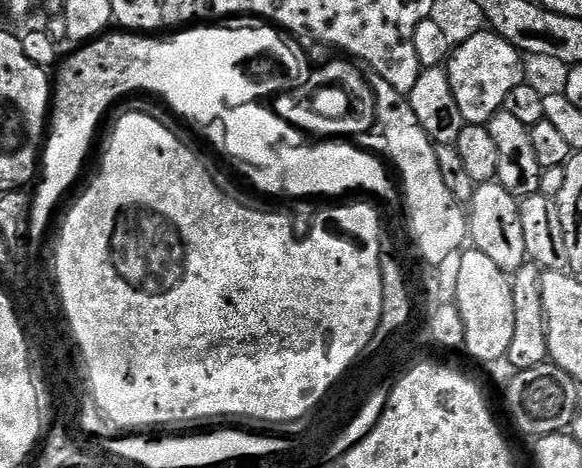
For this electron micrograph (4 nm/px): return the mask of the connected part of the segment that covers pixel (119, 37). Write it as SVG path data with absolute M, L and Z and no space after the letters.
M216 24L184 28L173 33L176 34L173 38L145 36L140 32L112 33L105 32L83 43L65 62L63 59L55 71L54 89L50 94L50 129L42 146L42 177L32 203L32 224L37 231L47 228L52 209L75 184L104 113L123 94L132 94L135 90L161 94L184 120L208 118L208 122L212 122L212 114L220 118L220 102L236 106L236 110L228 110L228 146L232 146L232 154L240 154L240 159L248 158L248 162L260 162L264 170L276 170L280 182L288 182L288 196L296 190L344 190L344 186L394 190L393 179L388 179L384 171L385 163L375 153L367 154L347 141L340 146L320 146L320 150L312 150L312 146L304 146L300 138L288 138L284 126L280 126L280 130L268 126L268 114L264 114L264 110L240 106L240 102L248 102L248 90L244 90L248 78L244 78L240 70L236 70L240 82L228 80L228 74L224 74L224 46L220 46Z

